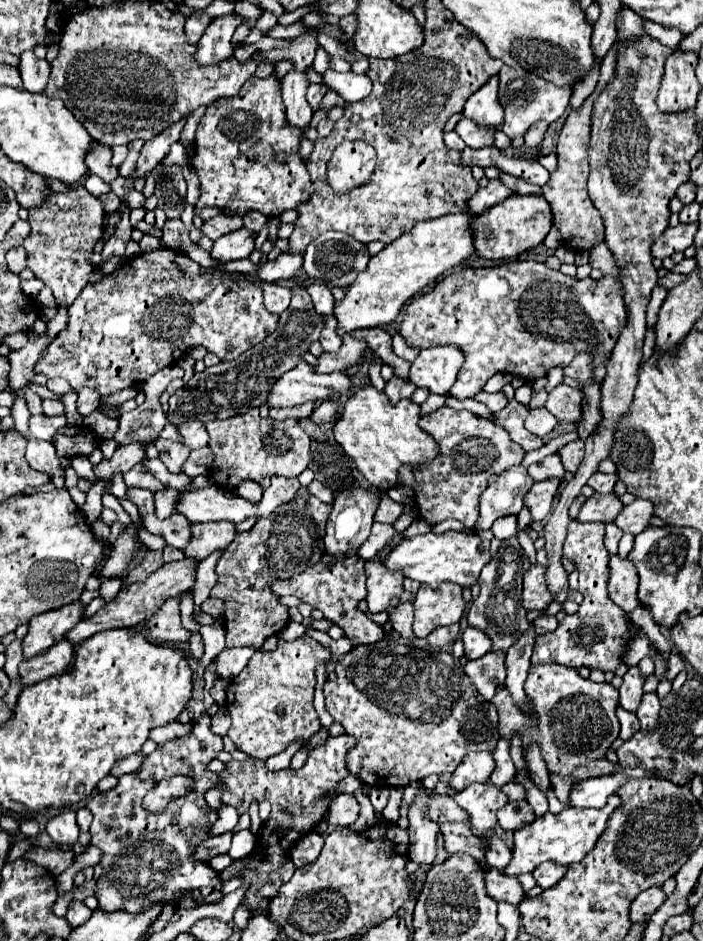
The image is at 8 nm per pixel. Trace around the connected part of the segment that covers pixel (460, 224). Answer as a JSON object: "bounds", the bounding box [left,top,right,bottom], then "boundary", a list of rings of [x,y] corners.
{"bounds":[333,213,473,335],"boundary":[[[471,213],[421,221],[411,231],[403,233],[393,243],[385,245],[377,255],[373,255],[367,263],[367,269],[357,275],[357,279],[347,285],[345,297],[335,301],[333,315],[337,319],[337,333],[345,335],[355,329],[379,327],[391,323],[403,303],[411,299],[415,293],[435,283],[435,279],[463,263],[473,255],[473,239],[471,239]]]}

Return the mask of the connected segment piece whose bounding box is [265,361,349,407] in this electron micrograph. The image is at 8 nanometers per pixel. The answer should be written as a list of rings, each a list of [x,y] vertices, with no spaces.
[[[299,361],[291,371],[283,373],[269,391],[267,407],[291,407],[305,401],[329,399],[333,393],[345,393],[349,389],[349,377],[343,373],[319,375],[311,365]]]

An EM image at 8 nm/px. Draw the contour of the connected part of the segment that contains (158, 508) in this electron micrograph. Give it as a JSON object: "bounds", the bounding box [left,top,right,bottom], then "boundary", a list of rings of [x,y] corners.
{"bounds":[155,489,177,519],"boundary":[[[161,489],[155,493],[155,515],[159,519],[167,519],[169,515],[175,513],[175,501],[177,501],[177,491],[175,489]]]}

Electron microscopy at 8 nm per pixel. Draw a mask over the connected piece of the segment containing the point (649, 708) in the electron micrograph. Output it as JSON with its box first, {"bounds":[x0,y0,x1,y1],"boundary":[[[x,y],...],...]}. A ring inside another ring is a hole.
{"bounds":[637,693,659,729],"boundary":[[[645,693],[641,703],[639,703],[639,709],[637,709],[637,717],[641,721],[641,729],[655,729],[657,725],[657,719],[659,719],[659,697],[657,693]]]}

